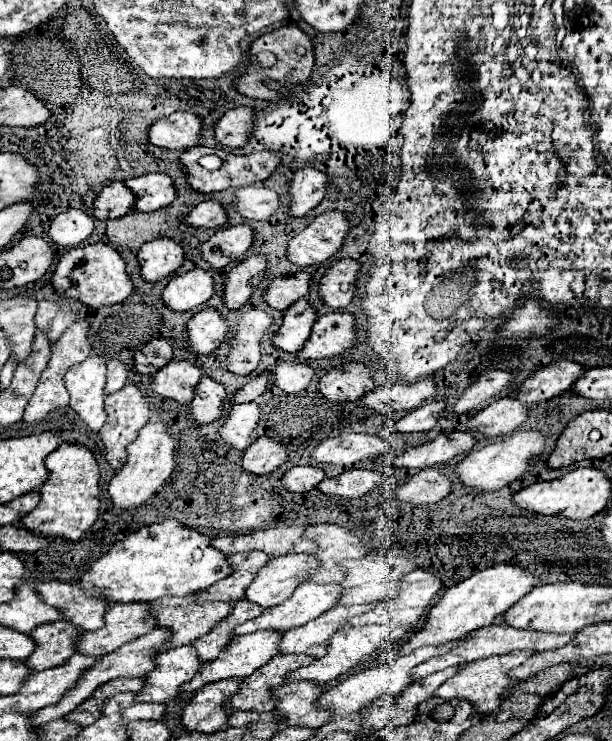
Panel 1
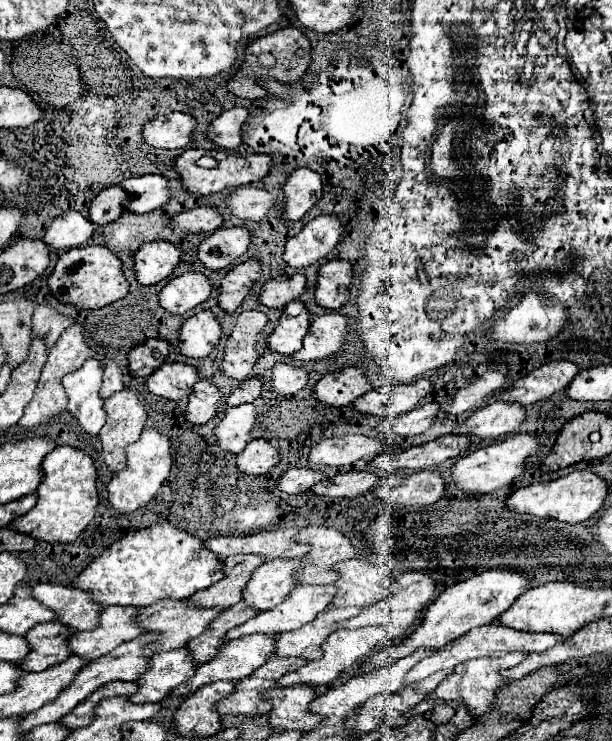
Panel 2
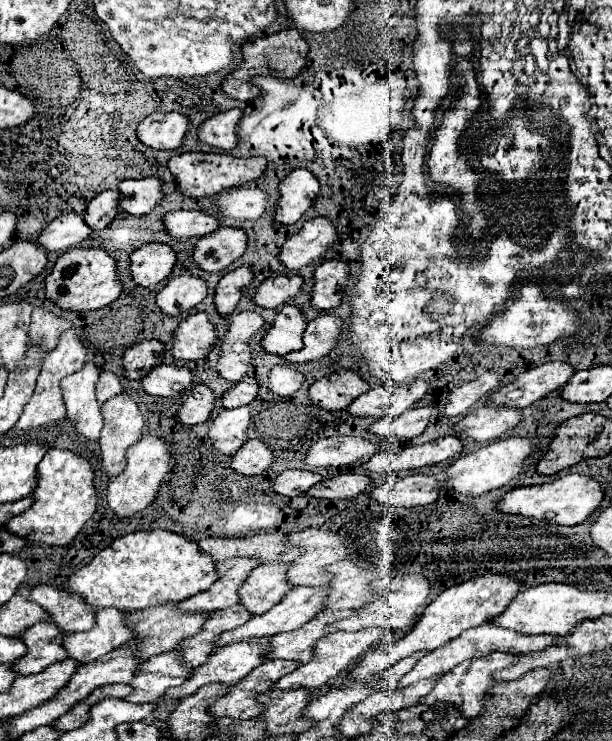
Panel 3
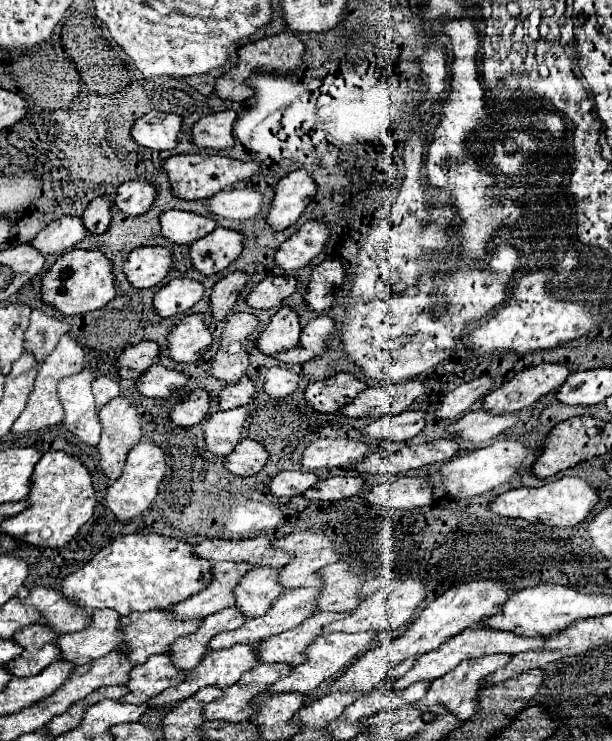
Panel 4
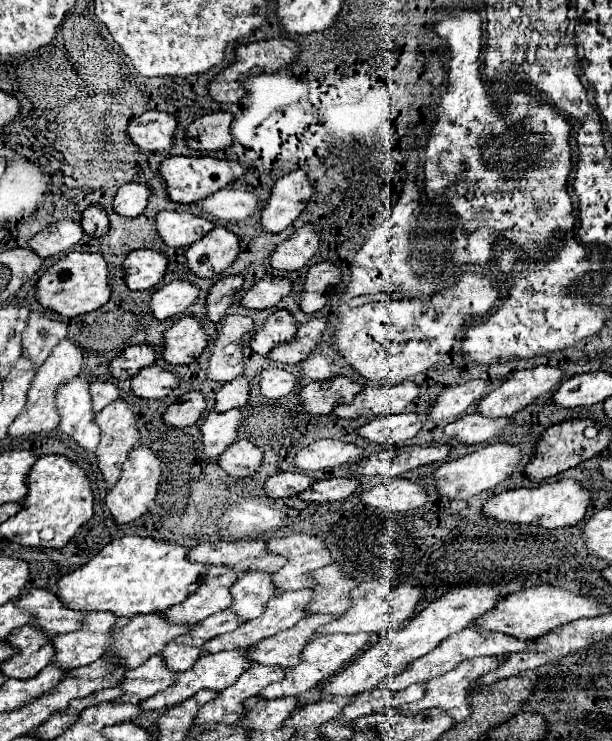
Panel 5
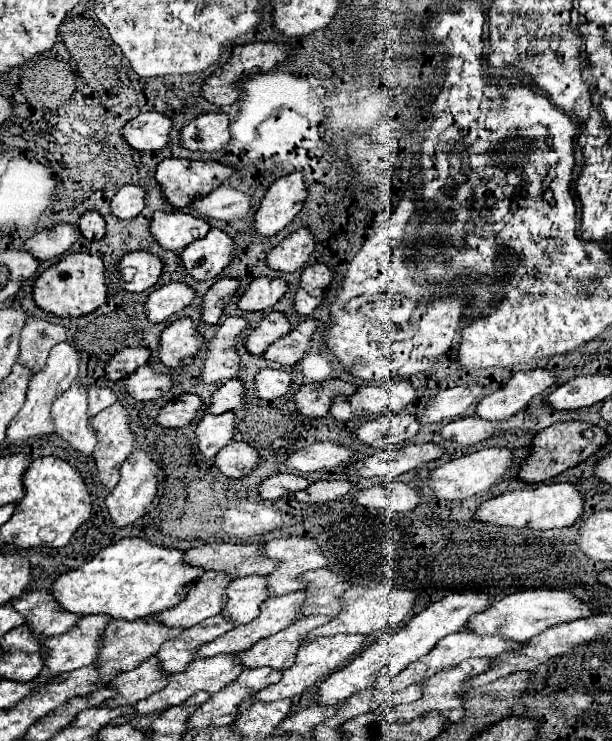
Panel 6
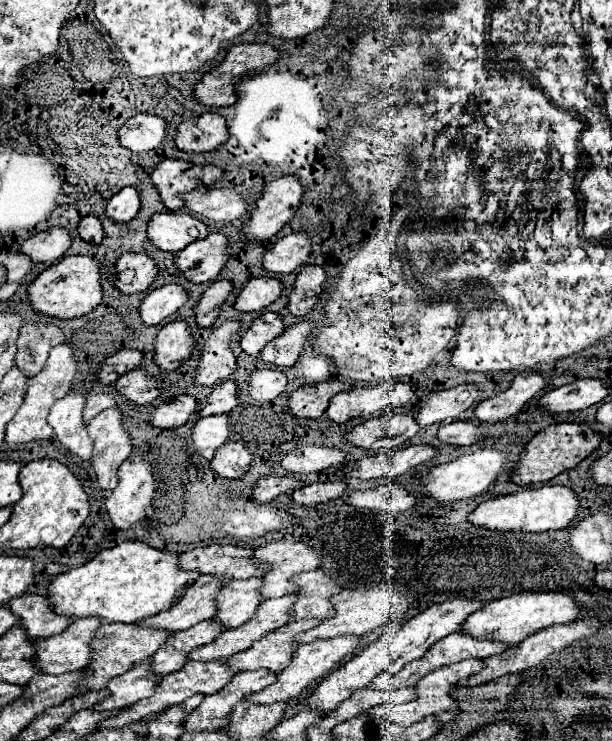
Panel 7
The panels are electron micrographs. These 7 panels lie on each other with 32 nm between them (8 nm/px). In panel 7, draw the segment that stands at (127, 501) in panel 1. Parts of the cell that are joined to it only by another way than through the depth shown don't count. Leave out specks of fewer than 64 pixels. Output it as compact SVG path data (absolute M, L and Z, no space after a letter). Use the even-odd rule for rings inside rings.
M130 456L118 468L118 488L106 500L108 516L116 530L126 530L146 516L146 508L154 498L152 466L142 456Z

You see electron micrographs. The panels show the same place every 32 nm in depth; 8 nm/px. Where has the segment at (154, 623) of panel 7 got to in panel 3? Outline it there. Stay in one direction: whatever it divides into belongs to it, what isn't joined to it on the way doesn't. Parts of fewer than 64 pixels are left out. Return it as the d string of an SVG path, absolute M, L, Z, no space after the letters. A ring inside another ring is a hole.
M248 558L216 562L218 580L208 590L198 592L188 600L182 600L178 608L184 614L208 614L238 604L236 588L240 588L244 576L248 576L252 568L256 568L256 560L248 560Z

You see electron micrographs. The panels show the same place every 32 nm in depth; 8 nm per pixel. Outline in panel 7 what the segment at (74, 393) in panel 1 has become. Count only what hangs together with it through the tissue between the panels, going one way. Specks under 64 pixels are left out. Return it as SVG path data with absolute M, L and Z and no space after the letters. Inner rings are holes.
M66 394L58 400L48 414L48 424L54 428L54 438L80 460L90 460L92 440L88 440L86 426L82 424L82 408L86 404L84 394Z

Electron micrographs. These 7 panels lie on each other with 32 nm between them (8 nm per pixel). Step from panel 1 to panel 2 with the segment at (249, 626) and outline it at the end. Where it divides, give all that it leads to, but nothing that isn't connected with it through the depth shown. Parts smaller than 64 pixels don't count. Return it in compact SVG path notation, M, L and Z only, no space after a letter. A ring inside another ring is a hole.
M300 584L296 586L288 598L278 604L276 608L268 610L268 612L260 612L258 616L254 616L252 620L248 620L246 624L242 626L236 626L232 628L230 632L224 634L224 642L230 642L234 638L242 638L242 636L250 636L250 634L280 634L280 632L288 632L288 630L296 630L304 624L308 624L310 620L314 620L320 612L324 612L328 606L330 606L330 600L332 600L332 592L336 592L336 586L328 584L328 586L306 586L306 584Z

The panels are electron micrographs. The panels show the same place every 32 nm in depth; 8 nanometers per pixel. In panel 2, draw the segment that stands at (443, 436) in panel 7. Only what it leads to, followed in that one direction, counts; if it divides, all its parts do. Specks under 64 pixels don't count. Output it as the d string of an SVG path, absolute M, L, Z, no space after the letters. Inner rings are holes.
M492 402L474 410L464 420L464 434L480 440L494 440L510 434L524 420L524 408L510 402Z

